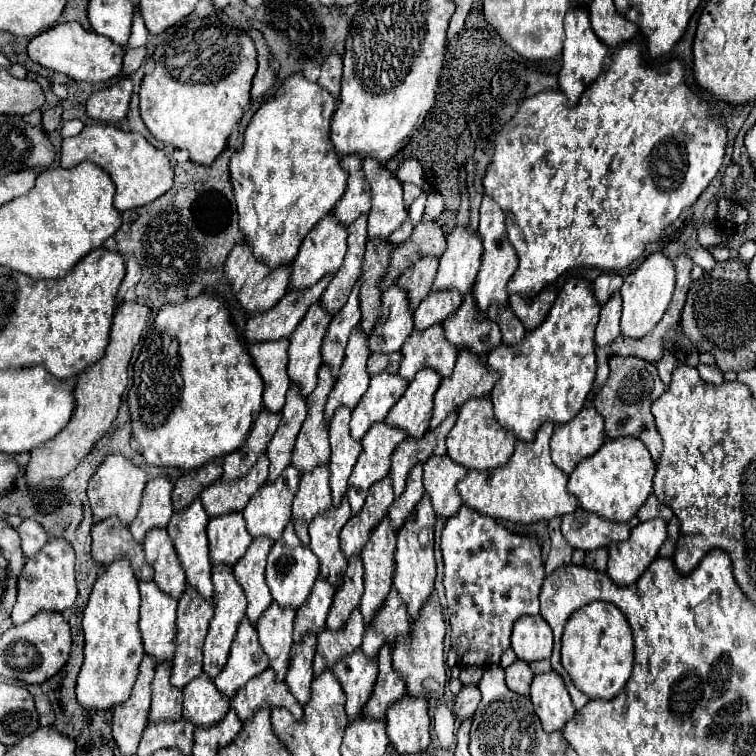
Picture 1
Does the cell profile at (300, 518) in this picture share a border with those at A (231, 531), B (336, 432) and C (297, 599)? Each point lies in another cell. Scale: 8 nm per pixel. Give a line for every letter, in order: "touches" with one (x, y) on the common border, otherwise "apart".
A: apart
B: touches (329, 485)
C: touches (297, 536)

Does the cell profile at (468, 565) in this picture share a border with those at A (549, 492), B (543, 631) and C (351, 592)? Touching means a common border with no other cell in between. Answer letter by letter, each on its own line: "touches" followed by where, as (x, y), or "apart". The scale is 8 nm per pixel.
A: touches (479, 512)
B: touches (515, 621)
C: apart

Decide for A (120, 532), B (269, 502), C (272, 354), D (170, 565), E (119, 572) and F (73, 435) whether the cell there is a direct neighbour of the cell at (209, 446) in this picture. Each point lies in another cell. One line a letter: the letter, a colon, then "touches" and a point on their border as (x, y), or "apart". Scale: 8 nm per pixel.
A: apart
B: apart
C: touches (259, 375)
D: apart
E: apart
F: touches (147, 327)

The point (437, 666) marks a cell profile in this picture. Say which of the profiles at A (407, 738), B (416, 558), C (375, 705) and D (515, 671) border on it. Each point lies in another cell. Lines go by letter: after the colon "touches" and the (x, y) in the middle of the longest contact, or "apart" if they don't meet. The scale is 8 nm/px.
A: touches (416, 697)
B: touches (421, 609)
C: touches (396, 672)
D: apart

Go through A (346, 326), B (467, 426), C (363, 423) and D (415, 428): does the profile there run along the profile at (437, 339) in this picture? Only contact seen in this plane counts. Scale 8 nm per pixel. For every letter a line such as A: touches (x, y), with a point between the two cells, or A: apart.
A: apart
B: apart
C: touches (402, 378)
D: touches (426, 368)

